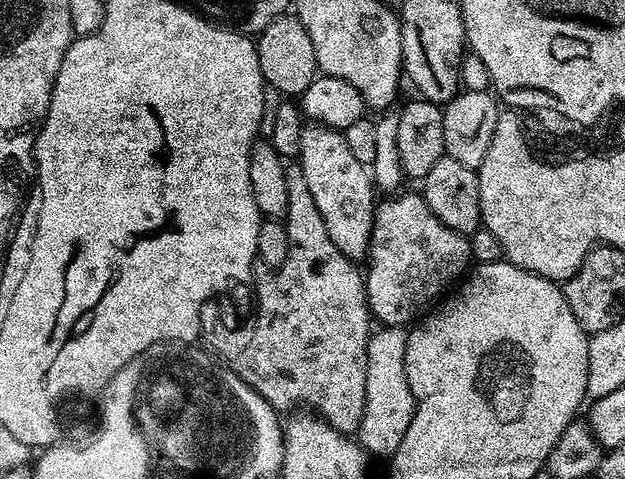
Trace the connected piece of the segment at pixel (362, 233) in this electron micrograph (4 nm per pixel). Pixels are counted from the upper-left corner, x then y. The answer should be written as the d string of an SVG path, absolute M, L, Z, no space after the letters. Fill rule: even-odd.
M317 124L303 125L297 161L304 172L304 180L308 180L312 200L316 200L320 216L324 216L324 228L328 228L328 236L332 236L332 244L336 244L336 248L340 248L351 262L361 263L361 258L363 261L370 253L376 205L376 187L371 171L352 156L342 131Z

